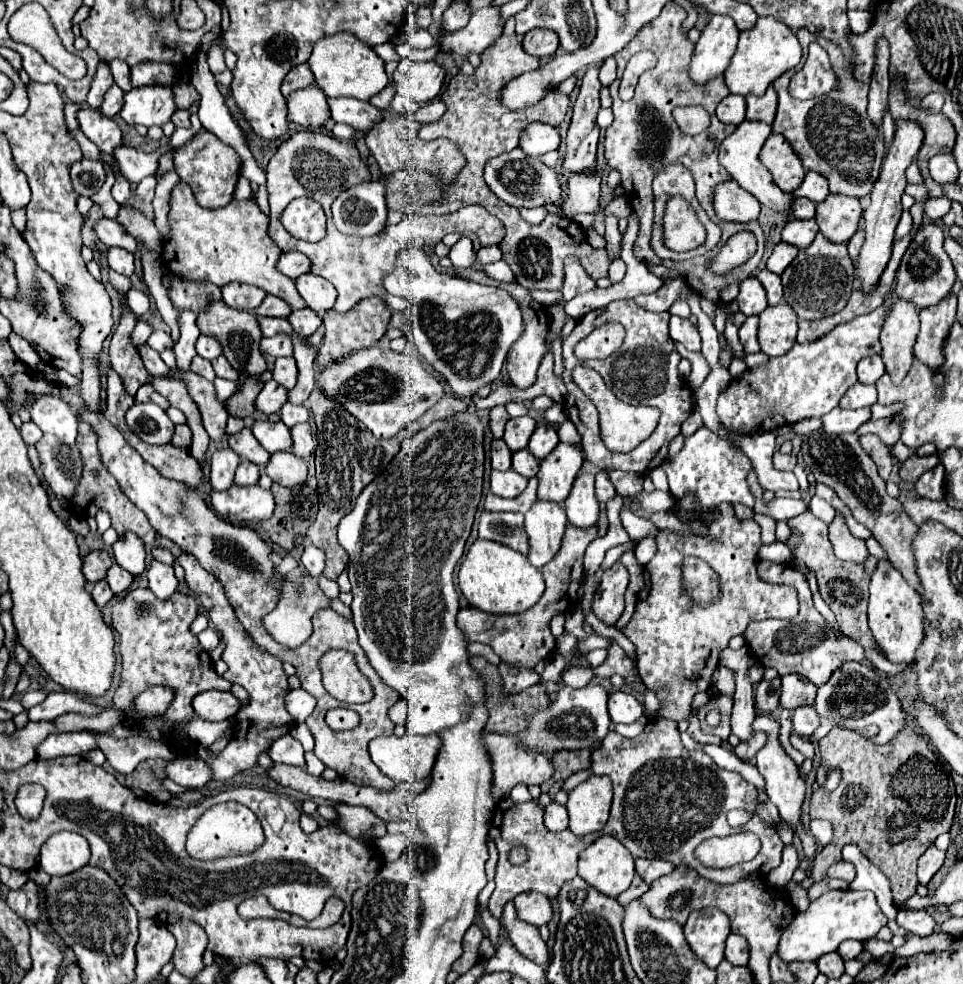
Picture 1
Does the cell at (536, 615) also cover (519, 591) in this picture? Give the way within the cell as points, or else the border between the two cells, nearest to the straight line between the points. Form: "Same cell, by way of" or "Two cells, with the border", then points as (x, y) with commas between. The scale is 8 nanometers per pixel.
Two cells, with the border (470, 605), (491, 614), (518, 614), (528, 610), (539, 602), (546, 588), (541, 569)

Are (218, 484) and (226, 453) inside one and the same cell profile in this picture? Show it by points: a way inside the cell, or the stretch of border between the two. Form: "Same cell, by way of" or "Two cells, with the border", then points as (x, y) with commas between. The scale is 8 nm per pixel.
Same cell, by way of (215, 478)

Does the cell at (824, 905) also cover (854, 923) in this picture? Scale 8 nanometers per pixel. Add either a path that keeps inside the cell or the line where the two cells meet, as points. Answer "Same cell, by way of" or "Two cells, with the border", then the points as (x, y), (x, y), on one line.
Same cell, by way of (845, 912)

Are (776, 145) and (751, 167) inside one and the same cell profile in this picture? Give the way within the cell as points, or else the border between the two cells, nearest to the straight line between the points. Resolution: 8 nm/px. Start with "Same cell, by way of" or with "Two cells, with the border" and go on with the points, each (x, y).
Two cells, with the border (772, 133), (767, 138), (763, 148), (761, 148), (759, 160), (769, 170), (773, 177), (773, 182), (783, 192), (794, 193)

